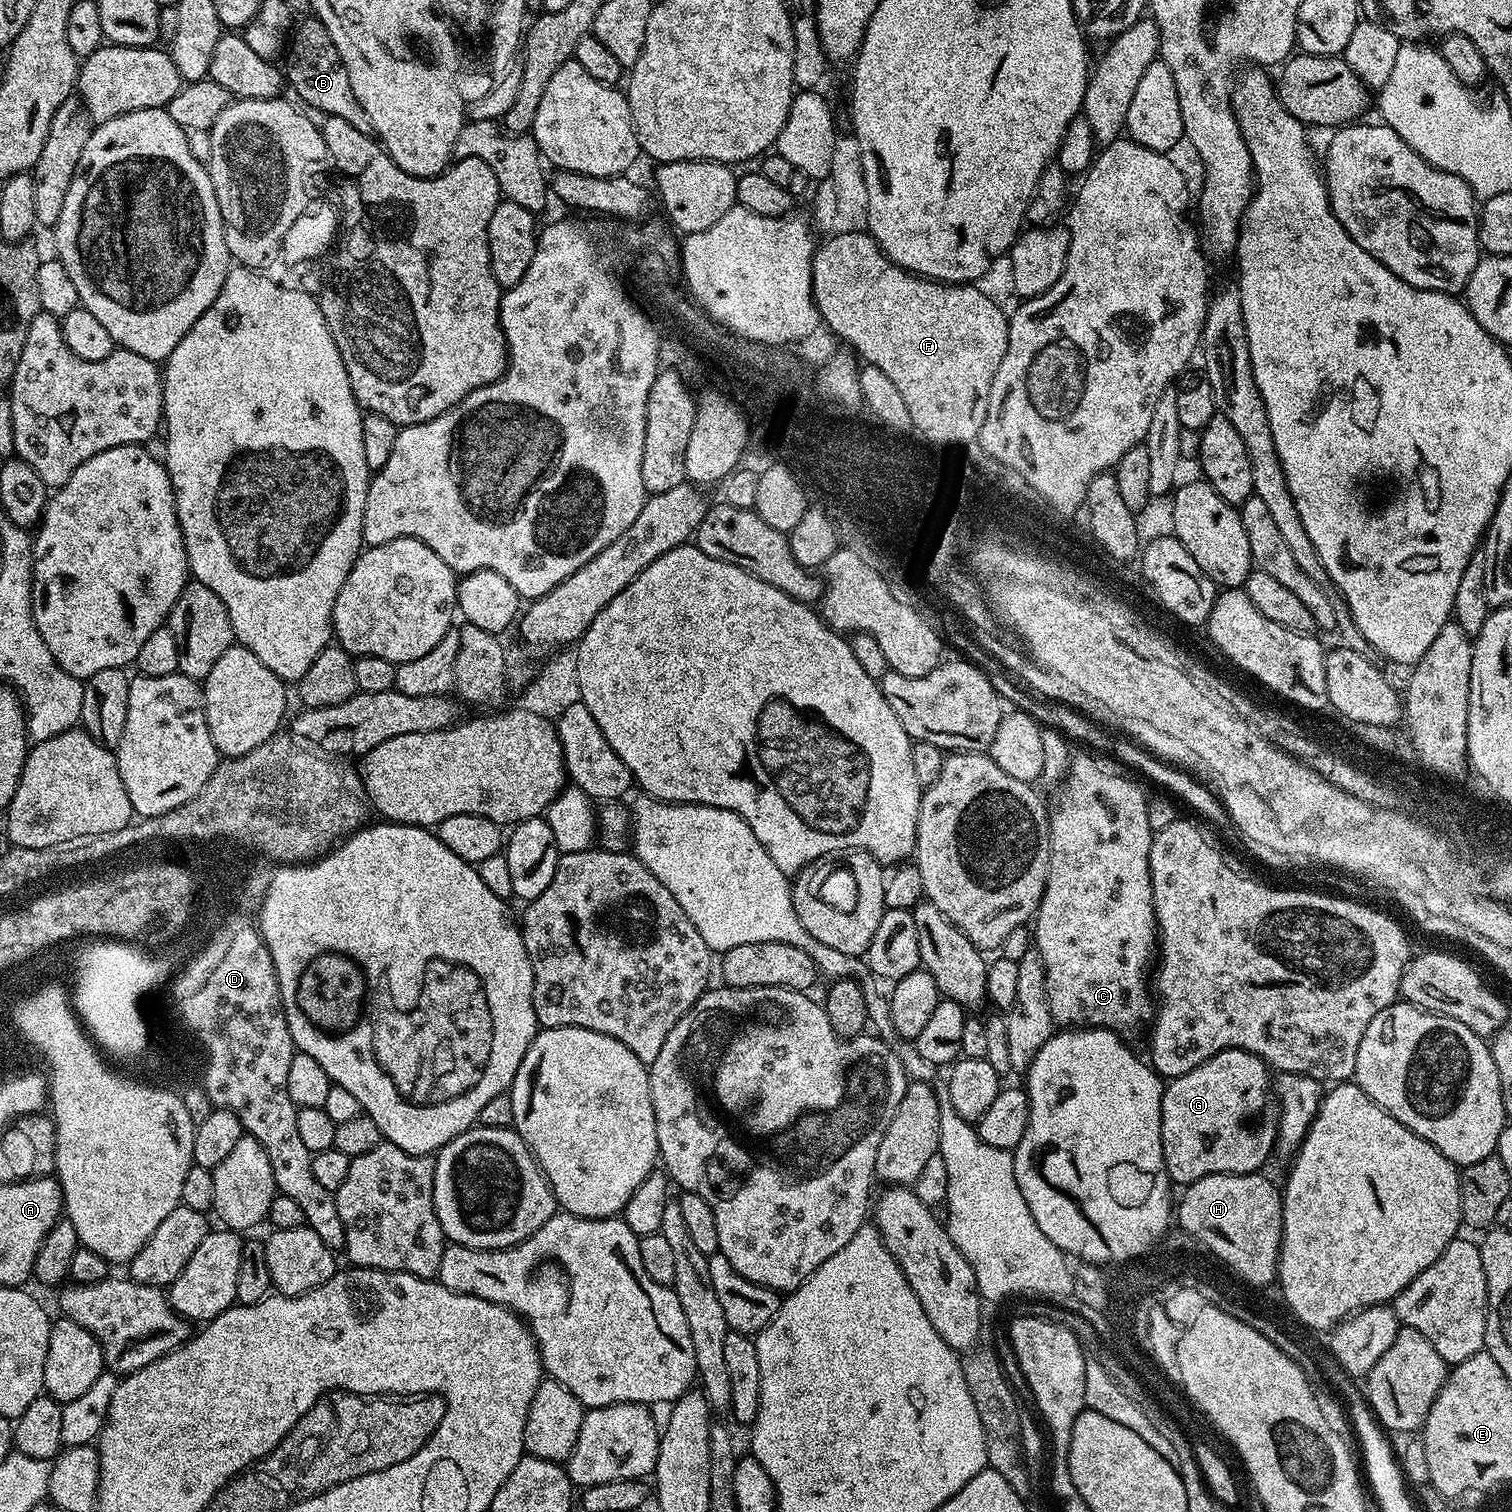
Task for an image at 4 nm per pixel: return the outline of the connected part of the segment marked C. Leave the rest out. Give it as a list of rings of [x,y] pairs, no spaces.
[[[1080,755],[1084,756],[1069,759],[1060,793],[1050,804],[1050,870],[1034,917],[1034,950],[1045,970],[1049,1010],[1057,1025],[1109,1028],[1127,1034],[1154,1016],[1148,963],[1157,955],[1158,933],[1148,861],[1154,835],[1148,817],[1149,797],[1135,779],[1103,772],[1095,755]]]

